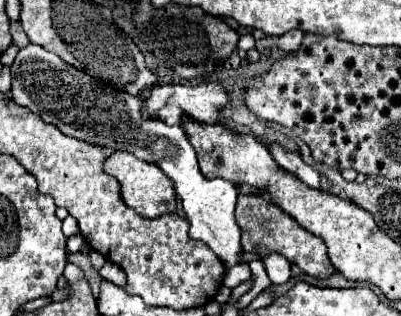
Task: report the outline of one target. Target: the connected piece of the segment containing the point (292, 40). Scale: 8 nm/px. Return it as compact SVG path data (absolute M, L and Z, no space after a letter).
M290 30L286 34L282 34L276 42L276 46L284 52L296 52L300 46L302 46L302 40L304 40L304 32L302 30Z

